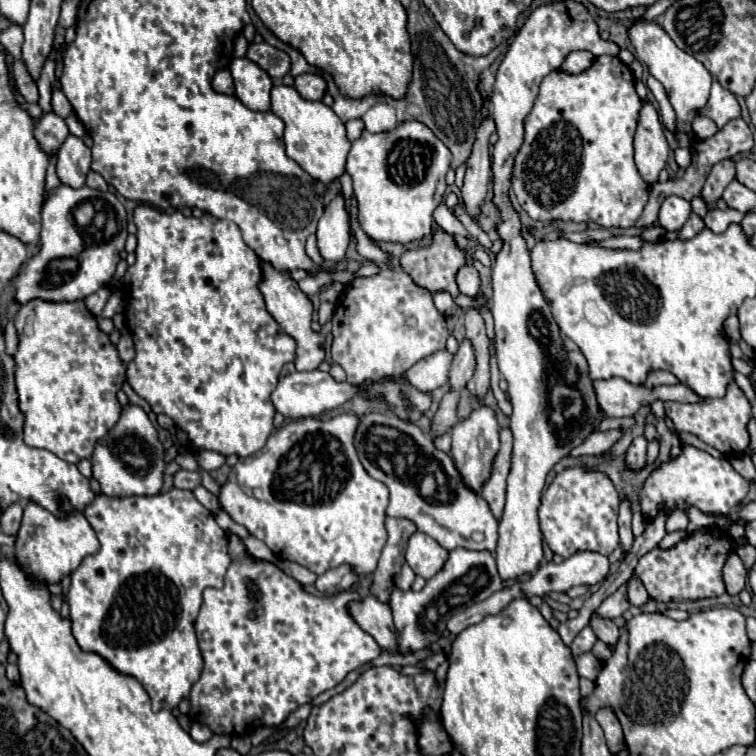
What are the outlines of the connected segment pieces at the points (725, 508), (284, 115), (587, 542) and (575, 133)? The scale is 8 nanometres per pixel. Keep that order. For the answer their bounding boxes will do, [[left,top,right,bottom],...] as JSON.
[[640,446,748,522],[272,86,350,186],[538,468,618,558],[512,56,650,228]]

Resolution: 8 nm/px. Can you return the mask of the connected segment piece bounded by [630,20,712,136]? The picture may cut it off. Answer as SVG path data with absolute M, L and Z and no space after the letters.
M644 20L636 22L630 28L630 40L636 48L638 60L648 66L648 72L654 78L658 78L666 90L668 100L670 100L674 114L676 114L676 132L694 136L692 122L696 116L700 116L700 110L708 104L708 98L710 98L710 86L712 86L710 72L694 56L680 50L672 42L672 38L664 32L664 28L654 22L644 22Z

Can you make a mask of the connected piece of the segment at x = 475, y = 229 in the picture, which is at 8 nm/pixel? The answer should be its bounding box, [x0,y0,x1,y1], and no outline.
[454,203,492,249]

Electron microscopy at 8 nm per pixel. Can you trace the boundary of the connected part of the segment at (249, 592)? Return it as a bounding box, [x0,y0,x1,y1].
[190,536,382,736]

